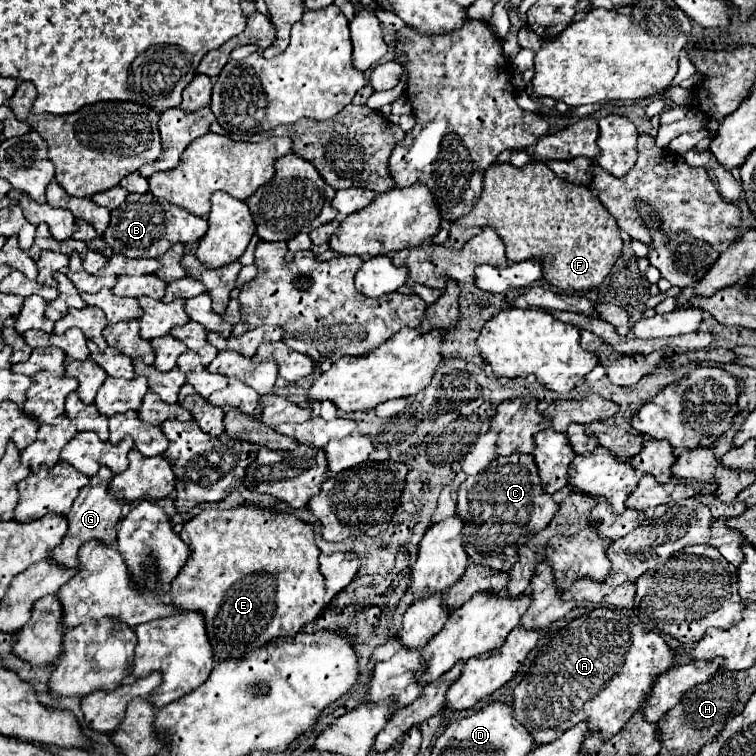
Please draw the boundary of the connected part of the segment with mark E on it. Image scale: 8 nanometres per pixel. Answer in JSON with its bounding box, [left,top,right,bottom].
[168,506,326,660]

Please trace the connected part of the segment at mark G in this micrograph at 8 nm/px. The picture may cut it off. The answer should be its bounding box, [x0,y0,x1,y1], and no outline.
[50,468,124,568]

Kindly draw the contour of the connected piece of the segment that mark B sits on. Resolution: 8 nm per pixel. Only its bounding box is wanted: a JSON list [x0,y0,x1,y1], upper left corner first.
[102,192,208,258]

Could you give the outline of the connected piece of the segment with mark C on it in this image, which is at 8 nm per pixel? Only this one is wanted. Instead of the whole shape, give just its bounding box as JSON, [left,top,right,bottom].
[456,454,556,572]

